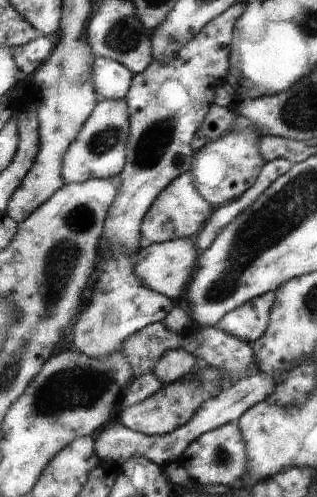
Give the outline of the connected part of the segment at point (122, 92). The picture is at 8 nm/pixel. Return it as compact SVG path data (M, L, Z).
M97 57L93 78L101 100L128 98L135 73L122 62L107 57Z

